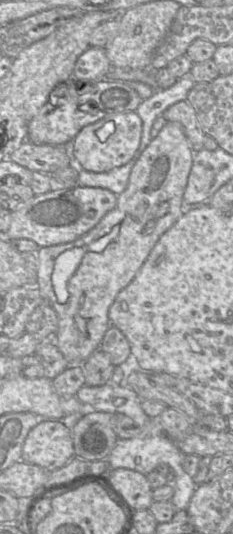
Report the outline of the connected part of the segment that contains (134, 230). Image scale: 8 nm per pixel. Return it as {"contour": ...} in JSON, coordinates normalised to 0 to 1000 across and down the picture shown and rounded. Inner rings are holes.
{"contour":[[[717,227],[682,251],[652,260],[562,318],[541,354],[502,367],[502,382],[386,433],[296,455],[172,463],[155,474],[163,509],[155,537],[193,566],[240,582],[253,597],[249,616],[223,637],[270,663],[296,684],[352,682],[408,655],[476,610],[468,577],[519,543],[558,532],[618,494],[682,446],[730,429],[785,403],[777,386],[824,315],[833,285],[785,238],[760,228]],[[283,468],[356,468],[352,487],[292,526],[296,560],[283,567],[245,566],[223,532],[223,511],[240,483]]]}

